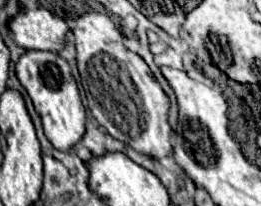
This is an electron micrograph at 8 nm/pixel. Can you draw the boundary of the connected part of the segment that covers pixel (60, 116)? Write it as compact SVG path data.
M27 51L17 63L17 79L27 89L35 111L41 115L43 131L49 143L59 151L69 151L75 147L85 135L85 107L81 103L81 95L77 83L71 75L69 63L61 59L57 53L49 51Z

